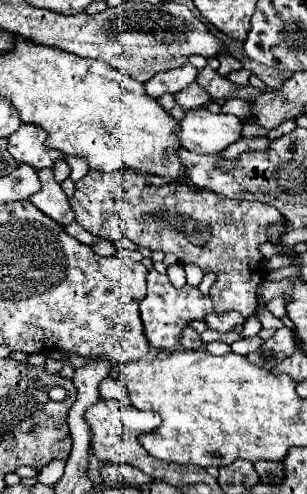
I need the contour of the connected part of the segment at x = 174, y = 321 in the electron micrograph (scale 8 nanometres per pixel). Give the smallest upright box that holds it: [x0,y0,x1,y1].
[140,271,212,351]

